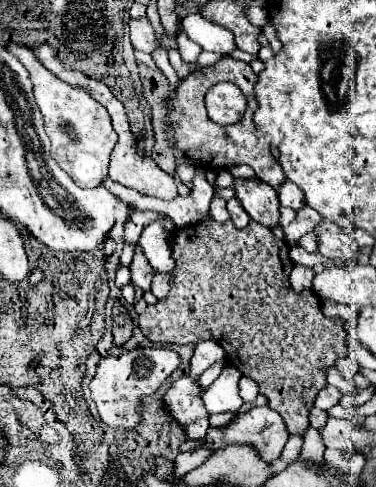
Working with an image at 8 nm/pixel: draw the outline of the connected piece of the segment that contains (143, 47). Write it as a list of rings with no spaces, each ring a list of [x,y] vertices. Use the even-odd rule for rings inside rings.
[[[148,18],[130,20],[128,26],[130,26],[130,42],[132,42],[134,50],[148,52],[148,54],[152,54],[154,50],[158,50],[160,44],[158,44],[158,40],[156,40],[154,28],[152,28],[152,24],[150,24]]]

